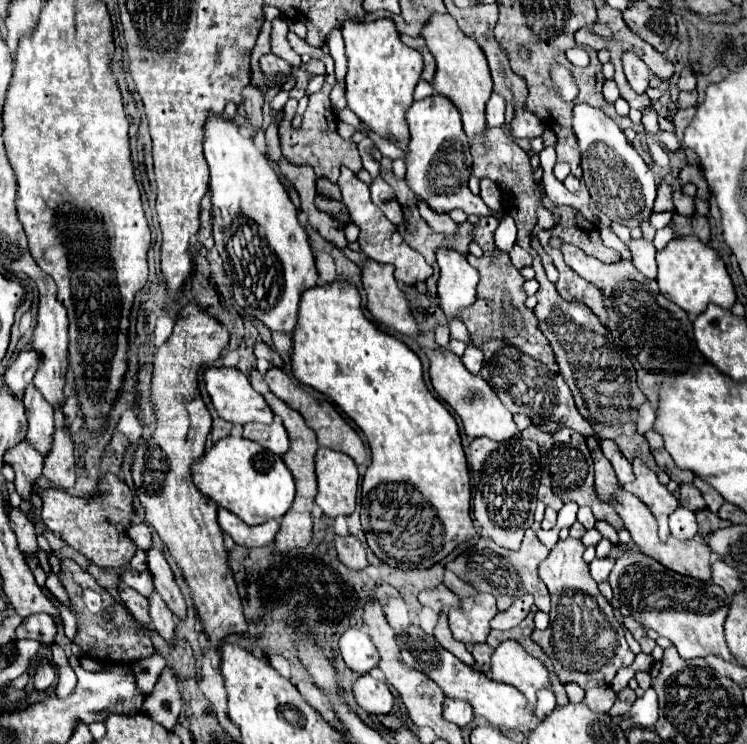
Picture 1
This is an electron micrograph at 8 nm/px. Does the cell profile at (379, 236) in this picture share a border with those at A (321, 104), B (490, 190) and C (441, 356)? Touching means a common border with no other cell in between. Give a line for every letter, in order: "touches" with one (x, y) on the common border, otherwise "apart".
A: touches (348, 169)
B: apart
C: apart

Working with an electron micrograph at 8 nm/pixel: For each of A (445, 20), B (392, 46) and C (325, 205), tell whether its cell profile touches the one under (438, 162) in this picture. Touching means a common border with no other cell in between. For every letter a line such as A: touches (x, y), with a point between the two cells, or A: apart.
A: touches (457, 111)
B: touches (407, 124)
C: apart

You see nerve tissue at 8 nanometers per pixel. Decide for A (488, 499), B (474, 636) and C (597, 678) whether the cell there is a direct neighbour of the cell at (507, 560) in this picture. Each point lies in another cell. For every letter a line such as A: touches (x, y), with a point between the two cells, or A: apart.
A: touches (506, 547)
B: touches (493, 597)
C: touches (545, 583)

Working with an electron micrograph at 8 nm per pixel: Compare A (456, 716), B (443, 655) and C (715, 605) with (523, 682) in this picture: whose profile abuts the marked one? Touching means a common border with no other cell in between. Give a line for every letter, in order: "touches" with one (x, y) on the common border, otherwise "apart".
A: apart
B: touches (512, 686)
C: apart

